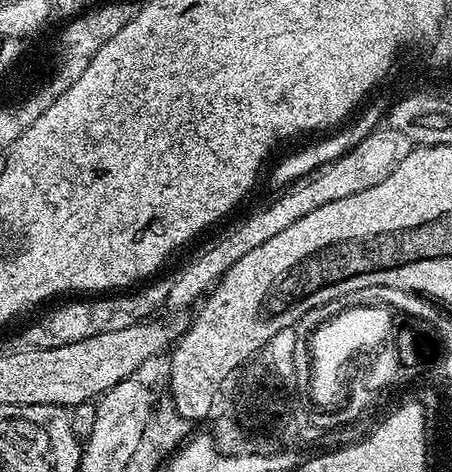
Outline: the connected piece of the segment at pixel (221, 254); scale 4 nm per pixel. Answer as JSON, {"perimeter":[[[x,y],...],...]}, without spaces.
{"perimeter":[[[387,124],[374,129],[362,142],[336,160],[326,163],[308,179],[285,189],[272,204],[248,217],[238,228],[226,231],[207,247],[200,247],[171,279],[170,294],[167,295],[167,307],[178,309],[203,297],[212,285],[224,275],[224,272],[238,262],[245,254],[250,254],[257,246],[262,246],[269,238],[274,238],[287,226],[292,226],[299,218],[310,214],[318,206],[328,205],[339,198],[356,196],[362,190],[372,189],[390,176],[399,162],[409,156],[413,150],[412,140],[400,130],[394,130]]]}

